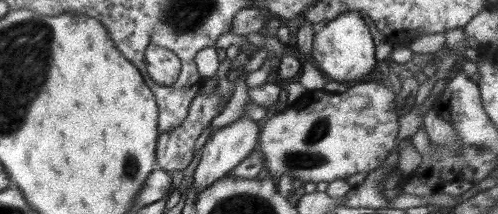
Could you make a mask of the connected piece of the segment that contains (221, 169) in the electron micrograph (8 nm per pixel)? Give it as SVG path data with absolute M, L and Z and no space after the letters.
M248 116L237 119L236 121L219 128L212 134L204 147L201 149L201 158L194 171L194 181L192 182L192 192L198 197L202 191L206 190L213 182L228 176L230 170L234 170L243 158L255 151L259 147L260 129L258 125Z

